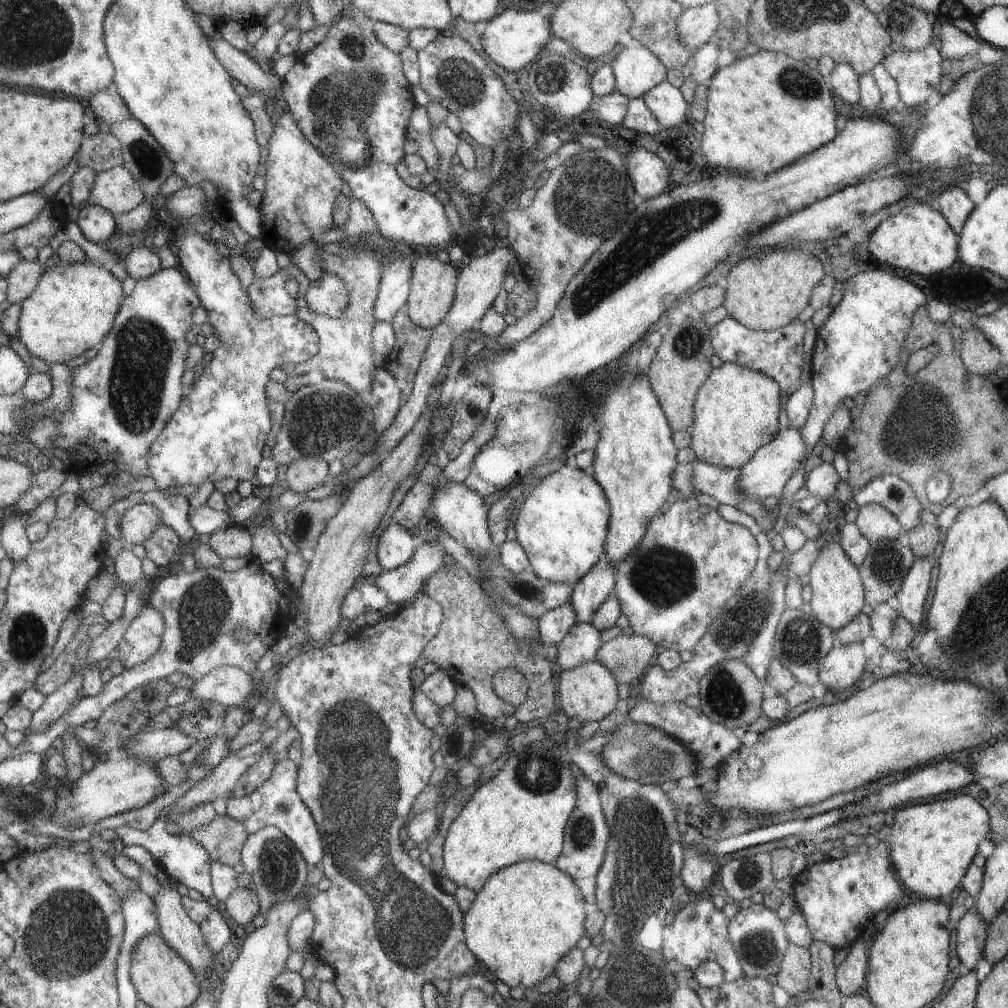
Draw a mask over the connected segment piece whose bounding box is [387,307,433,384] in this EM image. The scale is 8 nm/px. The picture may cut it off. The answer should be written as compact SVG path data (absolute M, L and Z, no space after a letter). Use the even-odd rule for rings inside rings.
M407 307L392 318L391 324L396 330L398 341L387 365L388 372L394 374L394 378L414 384L430 349L433 330L418 326Z

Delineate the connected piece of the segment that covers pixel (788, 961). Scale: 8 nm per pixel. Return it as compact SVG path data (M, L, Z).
M789 944L776 972L778 985L790 996L802 995L808 988L811 955L806 947Z

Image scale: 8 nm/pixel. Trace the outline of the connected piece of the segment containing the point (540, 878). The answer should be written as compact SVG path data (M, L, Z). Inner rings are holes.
M535 859L516 862L497 874L492 874L489 882L476 893L476 899L465 913L468 948L481 960L484 967L488 967L510 989L518 987L519 984L532 989L538 982L551 976L555 972L556 964L586 935L584 921L587 915L584 904L586 900L576 881L555 865Z

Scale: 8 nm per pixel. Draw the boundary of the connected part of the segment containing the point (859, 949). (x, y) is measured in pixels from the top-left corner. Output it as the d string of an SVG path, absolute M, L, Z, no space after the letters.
M864 940L855 941L849 949L848 956L836 970L836 985L845 998L857 994L862 988L866 982L868 968L868 954Z

